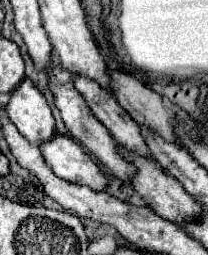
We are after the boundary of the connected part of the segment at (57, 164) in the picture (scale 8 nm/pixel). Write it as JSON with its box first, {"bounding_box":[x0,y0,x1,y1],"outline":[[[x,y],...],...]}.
{"bounding_box":[39,135,109,191],"outline":[[[57,135],[39,147],[57,177],[77,185],[87,185],[95,191],[105,191],[109,187],[109,179],[101,167],[71,137]]]}

